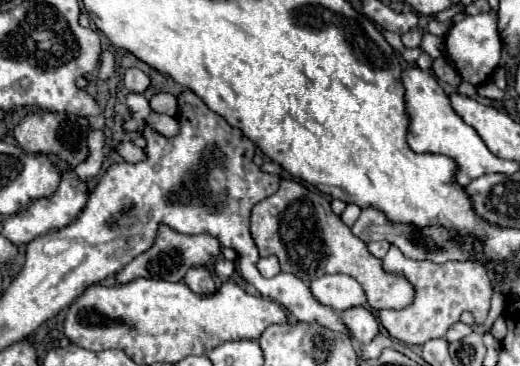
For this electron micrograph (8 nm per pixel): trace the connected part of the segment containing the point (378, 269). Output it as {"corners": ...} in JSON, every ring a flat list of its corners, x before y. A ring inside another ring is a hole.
{"corners":[[282,180,278,192,252,208,250,232,262,258,276,256,282,272,294,274,306,284,324,274,348,274,362,284,374,310,398,310,414,300,414,286,404,276,386,272,382,260,370,256,366,242,358,240,340,216,332,212,330,200,296,180]]}

